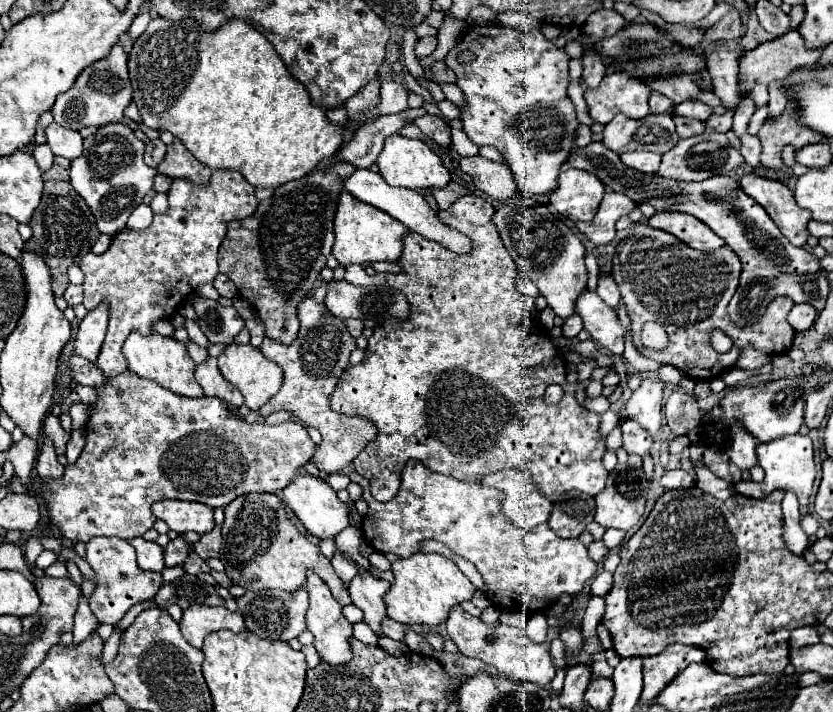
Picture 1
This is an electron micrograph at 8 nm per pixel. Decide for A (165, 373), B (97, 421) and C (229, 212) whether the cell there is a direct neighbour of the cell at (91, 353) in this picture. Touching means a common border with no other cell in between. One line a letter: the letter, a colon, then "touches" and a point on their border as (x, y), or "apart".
A: apart
B: apart
C: touches (106, 327)

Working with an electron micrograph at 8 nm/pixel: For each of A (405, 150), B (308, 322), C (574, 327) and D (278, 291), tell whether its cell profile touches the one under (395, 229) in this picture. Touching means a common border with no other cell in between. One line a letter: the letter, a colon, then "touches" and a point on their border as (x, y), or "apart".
A: apart
B: apart
C: apart
D: touches (333, 222)

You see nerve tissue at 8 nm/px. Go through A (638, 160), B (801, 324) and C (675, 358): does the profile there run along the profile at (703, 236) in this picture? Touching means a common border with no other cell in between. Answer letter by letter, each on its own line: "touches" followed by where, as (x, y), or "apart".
A: apart
B: apart
C: touches (680, 239)

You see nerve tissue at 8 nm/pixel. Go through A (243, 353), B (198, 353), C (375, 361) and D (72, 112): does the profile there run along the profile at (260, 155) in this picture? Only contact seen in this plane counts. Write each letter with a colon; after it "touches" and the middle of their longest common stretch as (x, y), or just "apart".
A: apart
B: apart
C: apart
D: touches (129, 77)

